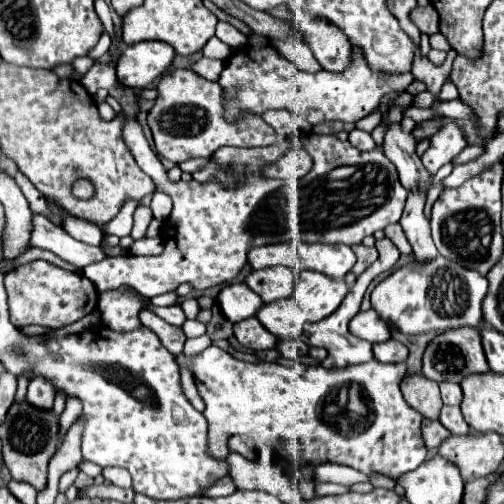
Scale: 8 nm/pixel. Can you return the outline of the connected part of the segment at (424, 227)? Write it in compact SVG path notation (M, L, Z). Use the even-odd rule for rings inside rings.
M410 192L400 218L400 226L412 246L416 262L430 262L438 256L434 240L430 236L430 222L424 216L426 192Z

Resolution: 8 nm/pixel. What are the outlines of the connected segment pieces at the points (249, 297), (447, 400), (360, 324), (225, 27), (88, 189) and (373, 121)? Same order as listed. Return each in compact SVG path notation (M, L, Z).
M234 282L222 288L222 292L218 294L218 306L224 318L234 324L234 322L256 316L256 312L262 306L262 300L244 282Z
M442 382L440 392L442 392L444 404L460 404L462 402L462 388L454 382Z
M370 308L366 312L358 312L350 320L350 330L352 334L368 340L368 342L386 342L390 340L390 326L380 320L380 316Z
M218 22L216 26L216 38L220 38L224 44L228 44L230 48L240 48L242 44L246 44L246 36L240 34L232 24L228 22Z
M80 178L76 180L76 184L72 186L72 194L76 198L82 198L82 200L88 200L94 196L94 188L92 188L92 182L88 178Z
M374 110L372 114L368 114L368 118L358 120L358 122L356 122L356 128L364 130L364 132L372 132L372 130L378 126L378 122L380 122L380 114L378 114L378 110Z

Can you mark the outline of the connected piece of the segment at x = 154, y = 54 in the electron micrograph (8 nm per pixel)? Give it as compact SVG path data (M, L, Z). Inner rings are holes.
M140 42L126 46L116 64L118 80L128 88L148 88L150 82L166 72L176 52L170 44Z

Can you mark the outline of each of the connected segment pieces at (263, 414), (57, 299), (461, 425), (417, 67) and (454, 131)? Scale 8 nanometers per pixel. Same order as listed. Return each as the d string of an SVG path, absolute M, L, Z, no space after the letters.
M210 346L206 348L202 354L194 356L194 358L186 358L184 354L178 356L178 364L188 368L192 374L194 374L194 382L198 382L198 392L202 396L202 400L206 402L206 410L204 410L204 418L208 422L208 456L216 458L216 460L226 460L228 458L228 438L234 436L234 434L240 434L244 438L262 438L266 446L272 448L274 452L274 458L278 460L278 464L284 464L284 466L290 466L290 468L302 468L302 466L320 466L320 464L344 464L344 466L350 466L350 468L356 468L360 470L362 474L370 476L370 474L386 474L390 476L392 480L398 480L398 476L402 476L404 472L410 472L410 470L416 470L424 460L426 460L426 446L424 446L424 440L422 440L422 434L420 434L420 422L422 422L422 416L420 412L416 412L414 408L410 408L406 404L406 400L402 398L402 392L400 392L400 382L406 374L406 364L382 364L378 360L372 360L372 362L364 362L364 364L356 364L356 366L346 366L346 368L336 368L336 370L326 370L322 366L280 366L280 364L274 364L274 362L242 362L242 360L236 360L232 358L228 352L224 352L222 348L216 348L216 346Z
M34 260L30 264L18 266L14 272L6 274L4 282L8 292L10 320L16 328L30 324L62 328L98 308L98 290L86 276L62 270L44 260Z
M444 406L440 410L440 416L438 420L442 422L444 428L448 428L452 434L468 434L470 432L470 426L466 424L462 412L460 412L460 406Z
M451 49L447 53L447 58L442 66L436 66L436 64L432 64L428 58L420 56L420 50L416 50L416 58L414 58L414 66L412 66L412 74L414 74L416 80L424 82L424 84L428 86L430 92L436 94L436 92L440 92L440 86L448 80L456 56L456 51Z
M448 124L438 134L432 136L432 146L420 156L424 168L434 176L444 164L452 162L452 158L466 148L466 140L458 126Z

